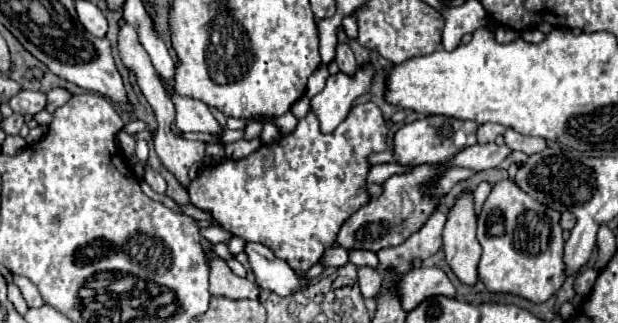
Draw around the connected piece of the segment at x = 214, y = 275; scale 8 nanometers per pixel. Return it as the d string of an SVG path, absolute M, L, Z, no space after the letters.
M201 238L203 254L209 254L209 292L211 296L223 296L229 300L251 298L259 300L259 286L247 278L239 278L231 272L227 262L213 252L213 244L207 238Z

